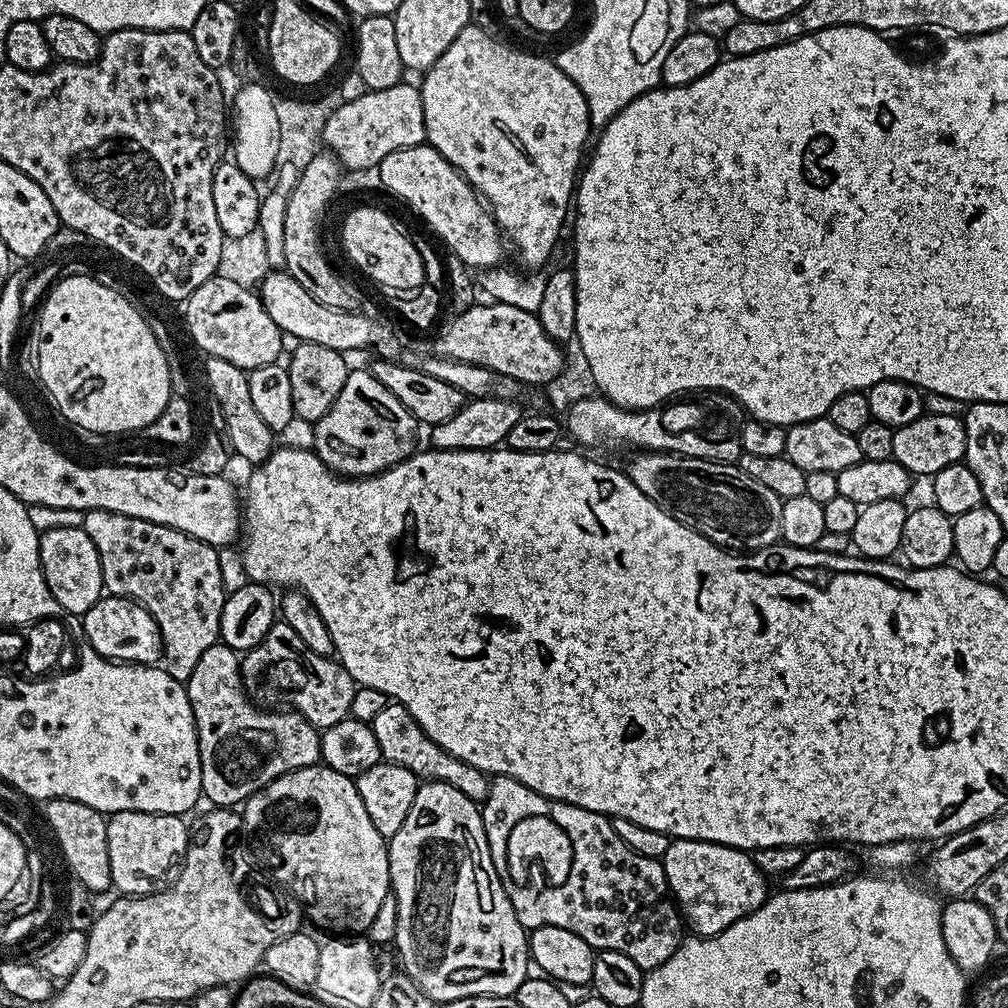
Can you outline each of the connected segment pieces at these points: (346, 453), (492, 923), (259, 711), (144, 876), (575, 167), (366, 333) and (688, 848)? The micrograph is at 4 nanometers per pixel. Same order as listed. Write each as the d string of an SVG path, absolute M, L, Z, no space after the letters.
M368 370L349 371L346 386L342 386L342 394L338 394L334 406L330 406L326 415L315 421L314 428L316 433L312 436L311 447L316 457L333 474L345 478L376 476L387 468L393 468L395 464L404 463L418 448L418 421Z
M446 782L421 783L402 830L391 836L387 845L390 891L398 902L394 948L400 951L403 975L409 976L440 1006L471 996L515 997L518 986L530 975L529 933L518 922L494 870L477 801L466 798L462 790L454 790Z
M223 642L210 646L210 650L202 654L202 659L198 661L198 666L194 666L194 674L190 674L186 687L196 723L196 737L202 762L200 791L203 799L209 800L209 805L243 805L254 793L262 791L267 784L274 782L274 778L321 763L320 732L299 712L256 707L244 690L238 654L233 648L227 648Z
M113 812L107 817L107 822L112 888L125 896L148 896L157 891L173 875L188 851L190 828L188 832L184 816L167 816L157 812Z
M476 22L469 23L468 27L460 31L458 38L454 42L450 42L446 54L442 54L442 58L438 58L438 62L434 62L434 66L423 73L422 79L424 81L419 81L418 87L422 98L422 114L426 122L425 141L434 150L438 150L438 154L442 154L442 158L446 158L446 162L453 164L466 178L470 187L476 191L477 196L486 202L496 220L496 225L506 237L507 243L511 247L512 244L516 247L517 258L528 267L525 269L540 270L540 267L551 258L552 251L555 250L556 243L560 240L564 219L567 216L569 219L570 209L574 204L578 173L581 171L582 161L585 159L586 149L589 147L588 132L593 131L592 120L588 117L586 98L582 98L582 90L578 90L578 86L574 86L571 78L557 66L555 59L548 57L547 60L544 56L535 56L532 52L511 48L510 45L495 40L486 29L479 28Z
M272 270L260 283L258 295L264 309L281 333L294 337L299 343L329 347L345 354L350 350L360 350L374 344L376 354L381 359L399 361L403 356L401 340L386 326L374 322L362 312L344 312L326 307L284 270Z
M673 839L662 858L664 873L668 879L668 891L672 893L687 927L692 928L697 937L717 936L725 932L731 924L748 916L764 905L770 895L769 881L766 879L755 859L747 851L731 848L725 844L711 844L708 840Z

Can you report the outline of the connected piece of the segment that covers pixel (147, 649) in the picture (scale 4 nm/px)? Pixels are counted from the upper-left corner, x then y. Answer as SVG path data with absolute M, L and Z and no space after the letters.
M105 594L97 604L90 606L90 610L86 610L82 617L82 636L99 656L121 664L156 666L161 663L164 655L164 643L154 618L142 605L124 596Z

